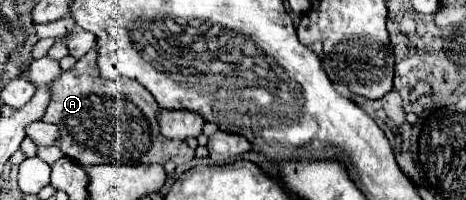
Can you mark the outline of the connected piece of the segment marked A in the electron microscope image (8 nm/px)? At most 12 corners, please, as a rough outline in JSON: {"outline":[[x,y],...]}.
{"outline":[[95,49],[55,77],[41,121],[83,167],[183,165],[143,85],[99,77]]}

